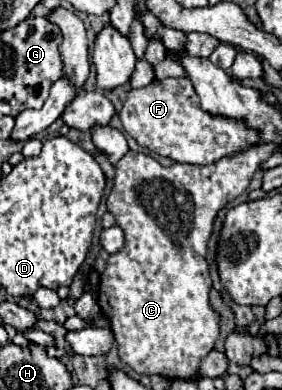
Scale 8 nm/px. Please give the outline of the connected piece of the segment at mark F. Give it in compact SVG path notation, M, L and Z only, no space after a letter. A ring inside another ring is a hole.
M153 79L147 87L131 89L123 109L119 111L125 131L141 145L157 155L169 157L177 163L207 165L225 155L235 155L255 141L251 129L239 129L235 121L223 121L223 117L211 117L199 107L199 97L189 79Z

